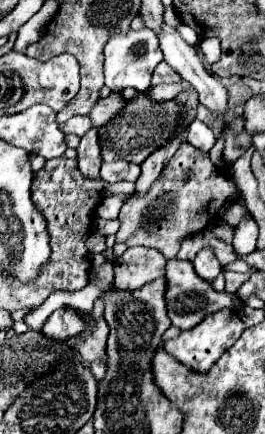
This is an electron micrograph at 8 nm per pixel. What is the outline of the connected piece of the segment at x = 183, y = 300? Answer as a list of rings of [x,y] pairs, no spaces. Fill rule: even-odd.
[[[170,259],[168,267],[166,267],[166,279],[168,279],[168,295],[166,295],[166,299],[168,299],[168,317],[170,317],[172,325],[178,327],[178,329],[192,329],[206,315],[216,313],[220,309],[238,311],[242,307],[242,303],[238,301],[238,297],[234,293],[226,293],[226,291],[218,293],[208,281],[200,279],[190,261]]]

